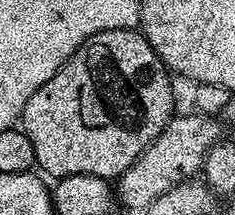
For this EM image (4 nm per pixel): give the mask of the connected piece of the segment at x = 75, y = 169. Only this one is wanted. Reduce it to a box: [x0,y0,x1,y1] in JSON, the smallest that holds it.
[19,27,174,181]

